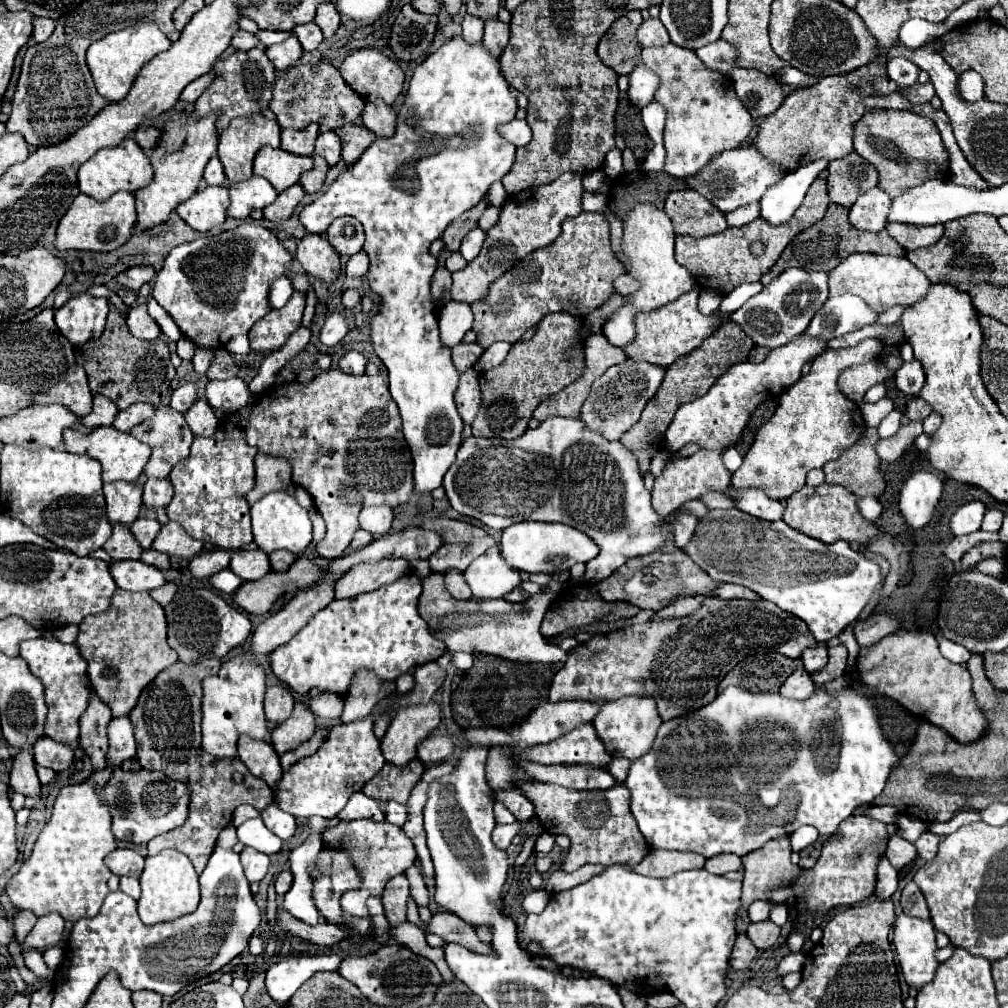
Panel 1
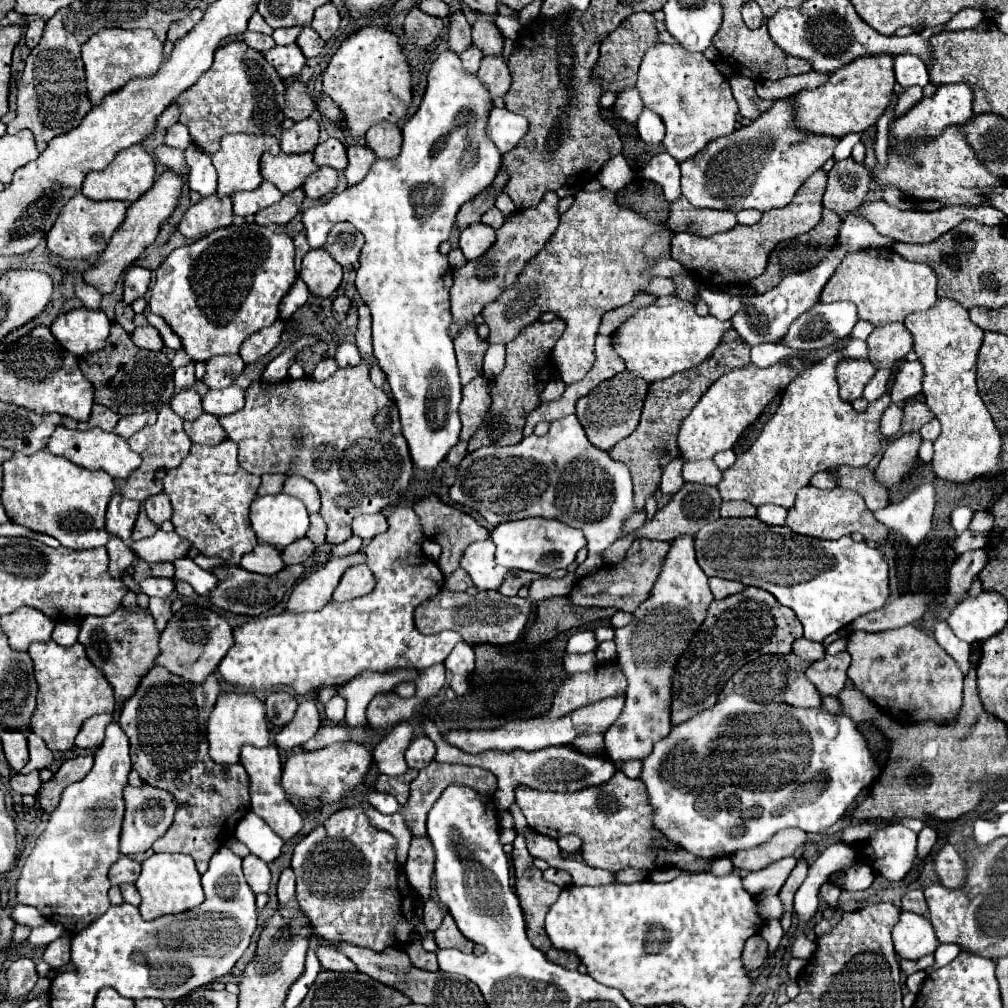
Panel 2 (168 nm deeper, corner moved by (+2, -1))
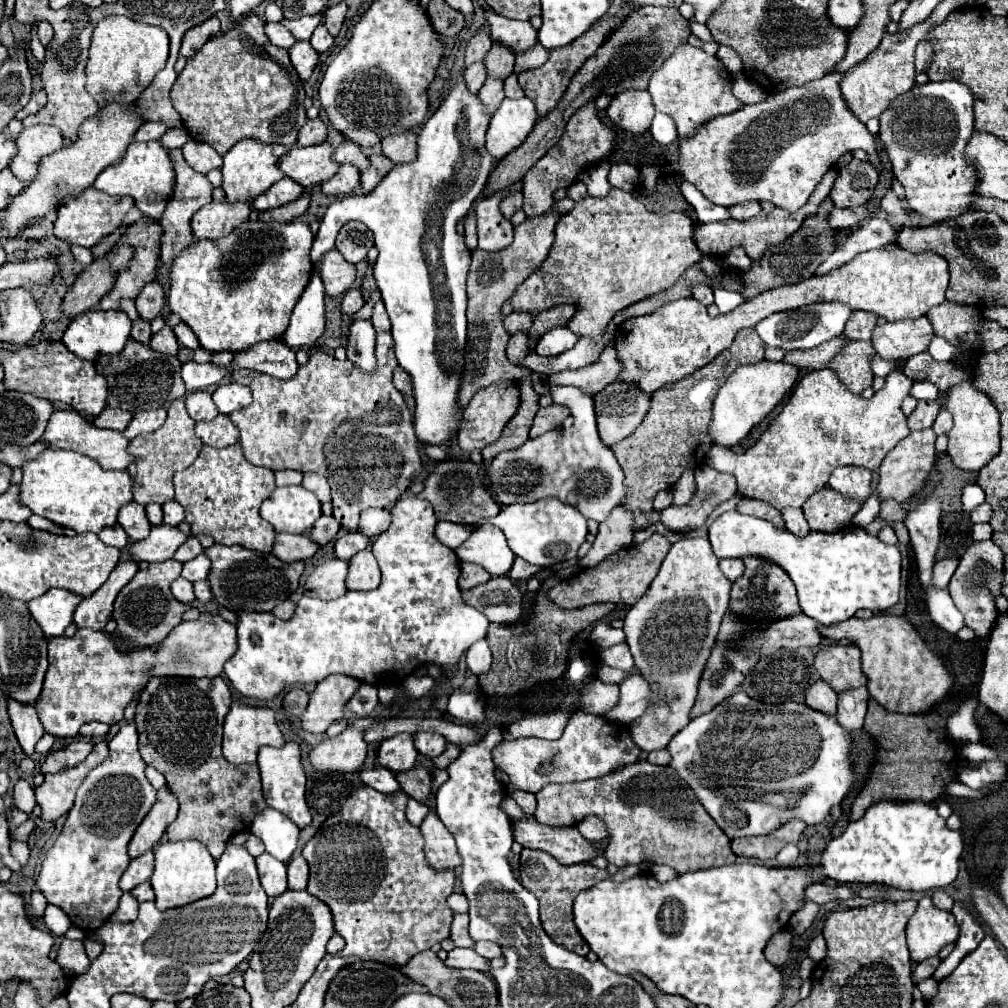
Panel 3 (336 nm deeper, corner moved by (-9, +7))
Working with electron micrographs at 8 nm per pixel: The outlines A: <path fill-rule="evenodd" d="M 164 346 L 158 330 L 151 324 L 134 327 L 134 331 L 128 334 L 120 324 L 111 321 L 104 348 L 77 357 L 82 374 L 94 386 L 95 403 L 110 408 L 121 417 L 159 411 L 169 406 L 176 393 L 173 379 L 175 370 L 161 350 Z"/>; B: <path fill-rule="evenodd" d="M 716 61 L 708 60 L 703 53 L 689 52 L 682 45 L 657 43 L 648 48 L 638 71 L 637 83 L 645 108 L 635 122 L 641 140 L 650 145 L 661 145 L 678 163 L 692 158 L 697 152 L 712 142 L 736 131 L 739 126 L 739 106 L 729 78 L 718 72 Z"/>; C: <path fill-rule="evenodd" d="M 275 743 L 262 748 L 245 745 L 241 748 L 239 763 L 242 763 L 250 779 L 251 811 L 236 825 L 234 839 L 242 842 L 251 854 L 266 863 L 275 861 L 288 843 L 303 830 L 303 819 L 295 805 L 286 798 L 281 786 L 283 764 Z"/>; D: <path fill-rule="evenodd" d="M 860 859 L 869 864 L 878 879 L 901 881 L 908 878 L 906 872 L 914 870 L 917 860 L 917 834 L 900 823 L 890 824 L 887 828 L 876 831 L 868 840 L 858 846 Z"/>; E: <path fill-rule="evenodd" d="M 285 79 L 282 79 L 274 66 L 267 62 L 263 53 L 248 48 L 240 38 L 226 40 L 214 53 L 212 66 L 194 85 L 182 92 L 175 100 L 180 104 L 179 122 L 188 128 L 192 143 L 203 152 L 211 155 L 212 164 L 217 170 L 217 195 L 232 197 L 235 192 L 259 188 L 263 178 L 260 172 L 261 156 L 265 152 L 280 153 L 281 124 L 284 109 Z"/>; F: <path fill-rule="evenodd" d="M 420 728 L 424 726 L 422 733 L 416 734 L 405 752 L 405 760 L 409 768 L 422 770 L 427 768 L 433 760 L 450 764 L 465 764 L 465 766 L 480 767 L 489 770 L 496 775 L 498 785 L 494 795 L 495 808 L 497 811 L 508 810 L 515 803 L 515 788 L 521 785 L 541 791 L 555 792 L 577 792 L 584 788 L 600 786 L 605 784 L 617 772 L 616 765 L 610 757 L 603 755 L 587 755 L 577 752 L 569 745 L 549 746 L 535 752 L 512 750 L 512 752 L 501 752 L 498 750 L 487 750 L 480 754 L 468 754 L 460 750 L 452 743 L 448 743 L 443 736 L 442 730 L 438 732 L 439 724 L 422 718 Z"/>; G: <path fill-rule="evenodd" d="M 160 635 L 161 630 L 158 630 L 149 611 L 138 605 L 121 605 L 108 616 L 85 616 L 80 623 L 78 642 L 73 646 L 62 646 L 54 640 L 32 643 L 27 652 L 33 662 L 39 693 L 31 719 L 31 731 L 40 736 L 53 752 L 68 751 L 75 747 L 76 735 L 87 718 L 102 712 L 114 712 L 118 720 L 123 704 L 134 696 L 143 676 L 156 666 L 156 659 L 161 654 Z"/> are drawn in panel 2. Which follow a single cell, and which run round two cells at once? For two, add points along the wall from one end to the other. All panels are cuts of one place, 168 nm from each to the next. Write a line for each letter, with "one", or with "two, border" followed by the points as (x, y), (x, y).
A: two, border (131, 334), (130, 338), (137, 346), (149, 350), (160, 350)
B: two, border (645, 108), (651, 109), (664, 125), (664, 135), (660, 142), (661, 144)
C: two, border (251, 811), (266, 823), (284, 843)
D: one
E: two, border (279, 136), (239, 131), (227, 133), (211, 155)
F: two, border (421, 733), (427, 735), (435, 746), (436, 751), (433, 756), (435, 759)
G: two, border (79, 641), (89, 661), (105, 677), (111, 688), (114, 698), (113, 711)

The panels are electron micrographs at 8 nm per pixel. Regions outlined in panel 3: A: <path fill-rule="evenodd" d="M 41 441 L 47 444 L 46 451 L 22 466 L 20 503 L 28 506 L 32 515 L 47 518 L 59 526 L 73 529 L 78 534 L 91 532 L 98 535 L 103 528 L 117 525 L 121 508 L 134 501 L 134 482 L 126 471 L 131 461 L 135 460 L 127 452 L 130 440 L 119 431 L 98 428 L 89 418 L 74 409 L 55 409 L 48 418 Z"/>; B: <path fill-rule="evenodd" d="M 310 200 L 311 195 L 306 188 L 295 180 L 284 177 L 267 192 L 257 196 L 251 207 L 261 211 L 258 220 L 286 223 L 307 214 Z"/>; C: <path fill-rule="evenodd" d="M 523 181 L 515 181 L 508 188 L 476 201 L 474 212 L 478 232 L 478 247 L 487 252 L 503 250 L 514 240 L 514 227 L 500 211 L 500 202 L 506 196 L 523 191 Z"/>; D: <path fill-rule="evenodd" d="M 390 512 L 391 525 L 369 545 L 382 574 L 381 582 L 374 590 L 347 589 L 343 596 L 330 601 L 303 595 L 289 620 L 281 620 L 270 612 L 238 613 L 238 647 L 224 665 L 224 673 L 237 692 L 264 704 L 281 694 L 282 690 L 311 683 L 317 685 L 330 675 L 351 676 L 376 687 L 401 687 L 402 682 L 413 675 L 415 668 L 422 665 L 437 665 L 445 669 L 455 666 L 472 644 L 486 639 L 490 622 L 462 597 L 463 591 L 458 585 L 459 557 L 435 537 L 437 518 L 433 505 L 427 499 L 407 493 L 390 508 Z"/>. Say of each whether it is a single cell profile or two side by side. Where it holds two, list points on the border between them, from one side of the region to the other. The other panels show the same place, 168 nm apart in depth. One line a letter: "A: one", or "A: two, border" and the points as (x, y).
A: two, border (48, 447), (71, 449), (88, 455), (104, 469), (121, 469), (125, 471)
B: two, border (305, 192), (290, 202), (261, 211)
C: one
D: one

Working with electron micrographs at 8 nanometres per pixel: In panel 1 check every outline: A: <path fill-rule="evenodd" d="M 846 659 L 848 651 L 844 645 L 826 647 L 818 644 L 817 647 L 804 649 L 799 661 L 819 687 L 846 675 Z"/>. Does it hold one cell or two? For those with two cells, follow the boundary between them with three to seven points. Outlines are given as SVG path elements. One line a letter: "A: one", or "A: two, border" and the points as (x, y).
A: two, border (827, 647), (827, 663), (811, 674)

